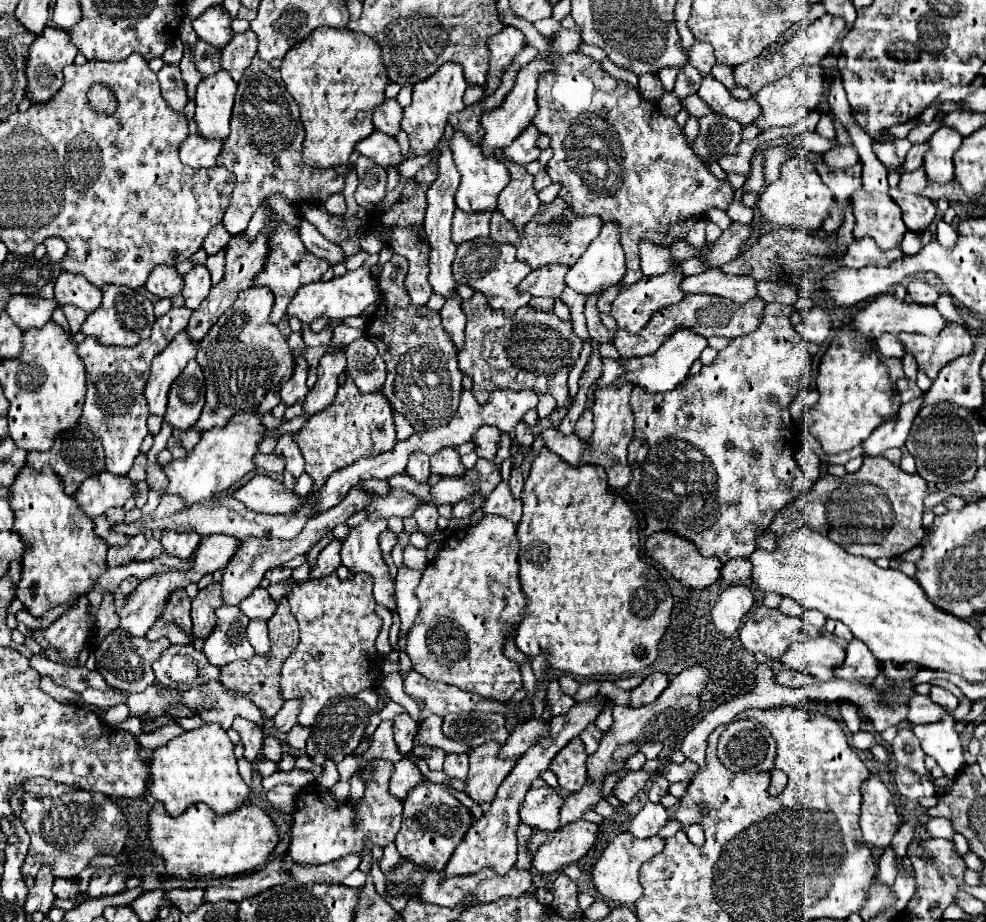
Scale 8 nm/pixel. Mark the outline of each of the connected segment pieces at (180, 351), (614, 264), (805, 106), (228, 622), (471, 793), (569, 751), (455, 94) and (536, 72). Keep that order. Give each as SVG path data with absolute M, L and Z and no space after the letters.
M183 330L181 334L175 336L175 340L165 348L161 354L155 356L153 368L151 368L151 378L145 388L145 398L149 402L149 410L155 416L165 414L167 406L167 392L175 378L185 370L187 362L193 360L199 352L199 344L193 342Z
M603 224L601 234L589 244L589 248L583 252L583 256L565 274L565 284L569 288L581 292L583 296L591 296L593 292L603 292L611 286L617 286L623 280L627 266L625 266L625 254L623 254L617 232L619 232L617 224Z
M801 66L795 68L789 76L783 76L781 80L767 84L761 92L755 94L755 100L759 102L759 106L763 108L763 114L755 120L755 126L759 126L761 130L773 128L773 126L791 126L797 120L801 120L803 116L807 116L813 108L819 106L821 96L825 92L825 68L823 66Z
M221 606L217 610L219 624L205 638L203 652L213 666L225 666L235 660L249 660L255 650L247 640L249 618L239 606Z
M485 744L469 754L469 774L463 792L475 804L491 802L505 776L513 770L515 760L497 760L499 750L501 744Z
M573 738L555 758L549 770L557 776L559 788L567 792L577 792L585 784L587 768L585 768L587 752L579 738Z
M443 64L431 78L413 86L413 102L409 104L409 108L405 108L401 130L407 132L411 148L415 150L415 156L425 156L439 144L449 114L461 112L465 108L463 104L465 90L467 90L467 84L459 64Z
M537 54L537 58L527 64L519 74L517 74L517 80L515 80L515 88L511 90L511 94L505 98L505 102L495 108L495 110L489 110L483 114L481 118L481 126L485 128L485 136L481 140L481 146L483 146L483 152L485 156L487 154L493 154L497 148L505 148L511 144L511 140L515 140L519 136L519 132L531 124L531 118L535 116L537 112L537 102L535 102L535 90L537 90L537 76L541 76L541 72L547 72L549 68L553 68L553 62L547 62L547 56L549 54Z

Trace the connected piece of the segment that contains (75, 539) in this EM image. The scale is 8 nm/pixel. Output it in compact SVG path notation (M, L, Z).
M21 468L15 482L9 486L9 506L15 514L13 532L21 536L27 550L23 554L23 574L17 586L17 598L27 610L41 618L53 606L65 604L73 596L83 596L91 590L97 578L107 570L107 542L95 534L95 524L79 508L77 500L67 496L61 478L53 468Z

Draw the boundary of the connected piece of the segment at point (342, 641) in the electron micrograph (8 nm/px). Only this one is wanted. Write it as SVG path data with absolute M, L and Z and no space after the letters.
M337 574L315 578L309 582L299 582L287 596L291 612L299 622L301 640L299 646L285 660L281 670L281 696L283 700L301 700L301 712L297 716L299 726L311 726L325 702L335 694L357 694L367 688L377 688L381 684L382 657L375 647L375 638L383 626L383 620L375 614L373 600L373 578L369 574L353 574L341 580Z

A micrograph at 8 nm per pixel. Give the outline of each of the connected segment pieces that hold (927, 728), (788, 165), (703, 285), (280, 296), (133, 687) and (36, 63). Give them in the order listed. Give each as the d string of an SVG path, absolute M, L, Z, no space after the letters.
M943 716L939 722L933 724L913 726L913 732L919 738L921 748L927 756L935 758L935 762L943 768L947 778L955 778L965 766L961 740L953 726L955 720L951 716Z
M789 158L787 162L783 162L777 182L769 184L763 190L763 194L759 194L757 200L757 208L761 210L761 216L767 222L785 228L803 230L807 234L821 230L823 218L827 216L831 204L835 204L831 190L823 184L815 166L807 158Z
M719 268L701 272L697 276L687 276L681 280L683 294L715 294L743 304L757 296L755 282L749 276L725 274Z
M277 224L277 228L273 228L269 248L271 250L269 250L267 264L265 264L263 272L257 276L255 286L267 286L275 294L275 306L273 306L273 312L271 312L271 320L273 320L273 324L277 324L285 316L287 304L293 300L293 296L297 294L297 290L303 284L317 282L329 270L329 262L313 256L303 246L303 242L299 238L299 232L295 228L291 228L291 226L285 226L285 224Z
M111 632L95 650L97 672L105 678L105 682L111 688L117 688L121 692L143 692L147 686L155 682L155 674L151 668L153 662L169 646L171 646L169 640L157 640L157 642L149 642L147 638L133 640L133 636L125 636L125 632Z
M45 28L43 34L35 38L35 42L29 48L27 68L25 68L25 76L27 76L25 96L31 100L31 104L47 104L59 92L59 88L63 86L63 68L73 64L75 54L77 54L77 46L69 40L69 34L65 30Z

